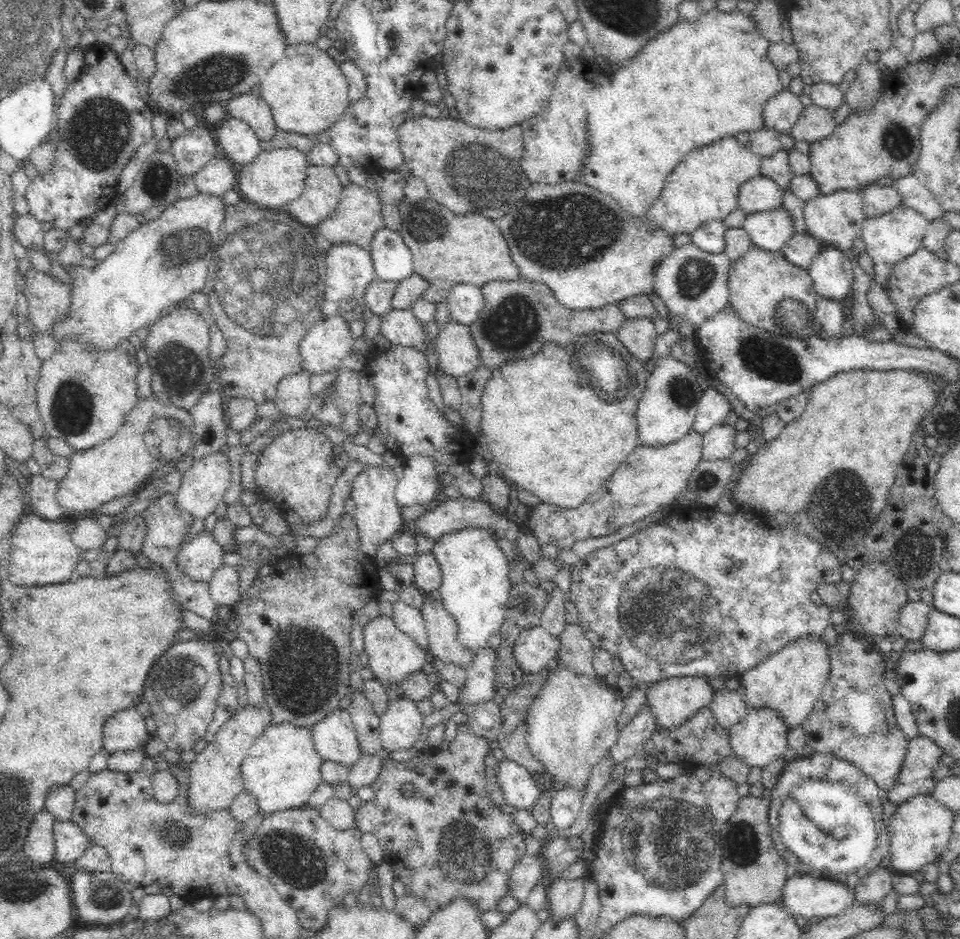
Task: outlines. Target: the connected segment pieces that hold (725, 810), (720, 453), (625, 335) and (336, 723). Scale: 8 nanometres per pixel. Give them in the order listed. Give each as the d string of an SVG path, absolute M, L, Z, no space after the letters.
M713 773L703 783L703 791L710 813L721 823L726 822L734 814L741 799L736 787L737 784L722 773Z
M742 424L713 426L703 434L702 459L722 460L734 452L734 437Z
M627 319L616 332L616 336L636 360L645 363L652 360L654 345L659 334L656 333L651 319Z
M334 709L310 729L314 747L324 761L331 760L350 768L363 755L347 710Z

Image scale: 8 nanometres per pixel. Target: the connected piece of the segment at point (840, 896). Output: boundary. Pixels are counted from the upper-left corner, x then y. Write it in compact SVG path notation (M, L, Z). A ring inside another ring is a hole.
M796 873L786 880L782 904L794 916L817 921L836 916L855 903L856 891L836 878L817 876L815 873Z

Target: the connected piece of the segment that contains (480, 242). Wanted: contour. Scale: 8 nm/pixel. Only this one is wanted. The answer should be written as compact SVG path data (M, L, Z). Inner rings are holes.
M432 198L416 204L406 203L401 209L404 223L397 231L411 250L414 272L430 283L421 294L426 300L437 303L447 299L454 284L482 287L492 281L520 279L520 271L494 219L480 213L456 214Z

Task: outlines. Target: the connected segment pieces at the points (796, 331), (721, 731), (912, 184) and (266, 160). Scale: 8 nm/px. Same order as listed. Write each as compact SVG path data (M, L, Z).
M752 246L733 262L729 274L729 303L745 323L764 331L786 336L802 337L817 333L813 312L818 296L807 269L791 264L778 252L768 252Z
M709 706L698 710L694 716L685 720L680 726L673 729L658 728L650 740L645 743L644 749L659 762L675 762L683 765L687 762L698 762L704 766L718 763L732 753L729 730L718 724Z
M910 173L902 176L894 184L900 193L902 205L913 208L929 221L940 219L944 210L916 175Z
M280 147L261 150L254 162L241 165L237 170L237 185L241 198L260 207L270 209L284 209L285 204L296 200L306 184L306 168L308 155L292 147Z

